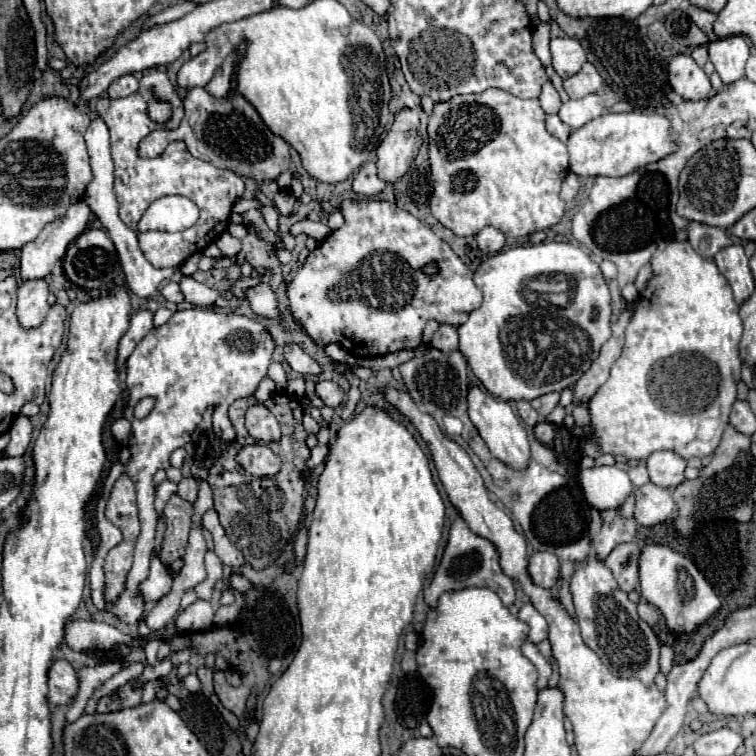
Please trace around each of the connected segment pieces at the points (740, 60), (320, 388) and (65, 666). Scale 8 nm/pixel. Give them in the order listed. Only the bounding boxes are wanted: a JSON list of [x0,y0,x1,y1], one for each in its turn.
[[709,35,749,85],[315,381,345,407],[49,659,79,705]]

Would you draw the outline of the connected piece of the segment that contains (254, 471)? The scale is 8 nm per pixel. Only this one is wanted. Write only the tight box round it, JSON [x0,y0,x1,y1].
[237,445,281,477]

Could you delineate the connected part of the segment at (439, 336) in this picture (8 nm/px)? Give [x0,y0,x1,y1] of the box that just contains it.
[431,325,459,353]

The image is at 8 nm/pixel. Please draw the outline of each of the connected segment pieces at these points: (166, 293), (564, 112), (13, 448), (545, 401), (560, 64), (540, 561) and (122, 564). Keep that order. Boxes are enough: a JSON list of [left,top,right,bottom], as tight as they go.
[[161,283,183,303],[559,95,607,129],[5,415,33,457],[531,393,559,417],[551,37,587,79],[529,551,559,589],[103,545,131,605]]

